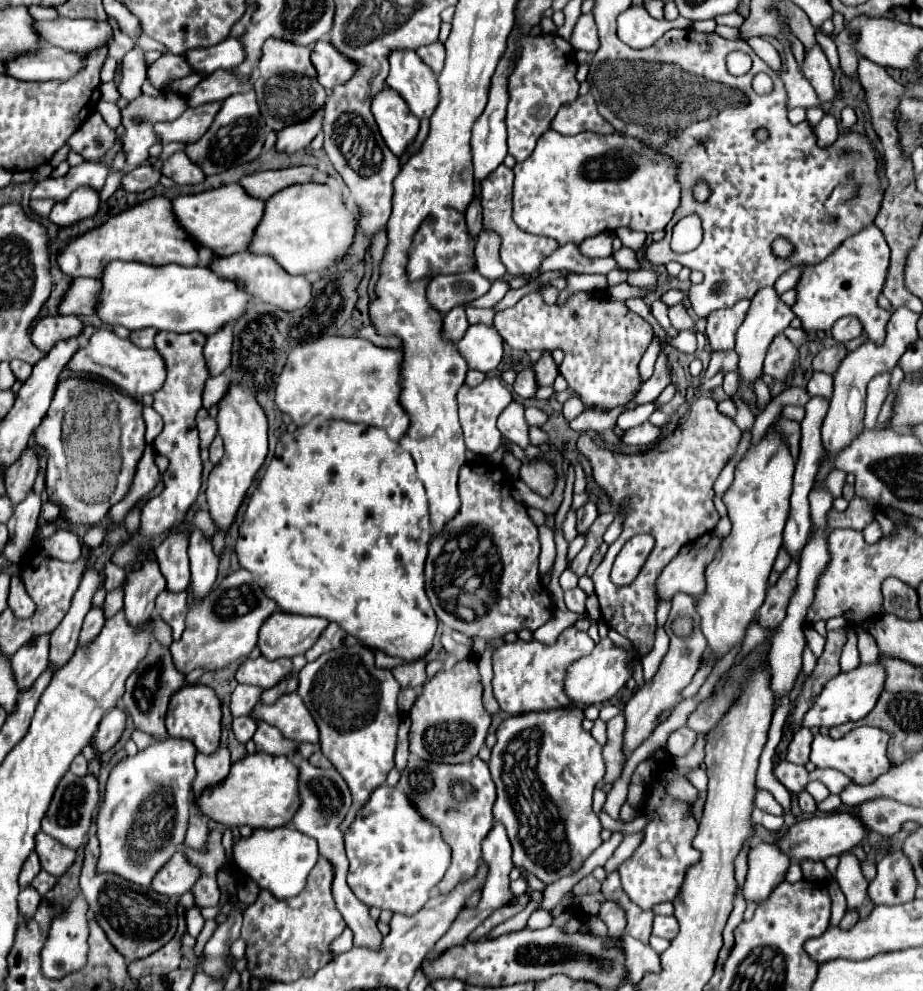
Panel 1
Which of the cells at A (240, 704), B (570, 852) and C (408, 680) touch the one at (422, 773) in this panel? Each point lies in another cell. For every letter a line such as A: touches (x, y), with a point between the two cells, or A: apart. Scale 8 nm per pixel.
A: apart
B: touches (495, 790)
C: apart

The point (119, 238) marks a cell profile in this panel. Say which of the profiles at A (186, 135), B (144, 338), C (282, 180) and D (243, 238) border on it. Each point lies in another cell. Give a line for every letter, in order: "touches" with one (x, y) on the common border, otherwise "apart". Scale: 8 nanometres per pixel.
A: apart
B: apart
C: apart
D: touches (186, 231)

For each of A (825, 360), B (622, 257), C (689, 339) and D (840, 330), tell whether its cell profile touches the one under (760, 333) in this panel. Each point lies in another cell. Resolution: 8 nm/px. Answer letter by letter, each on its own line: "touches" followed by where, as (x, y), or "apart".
A: apart
B: apart
C: apart
D: apart

